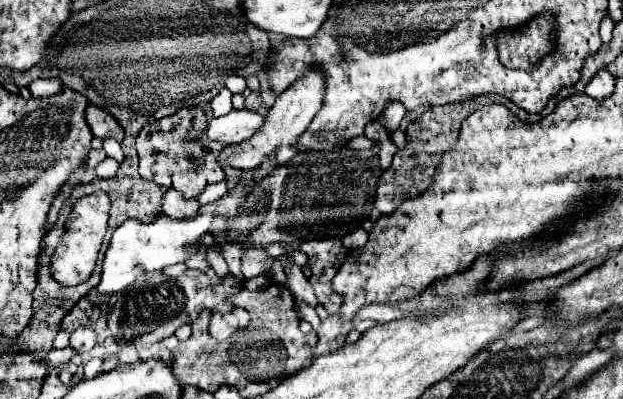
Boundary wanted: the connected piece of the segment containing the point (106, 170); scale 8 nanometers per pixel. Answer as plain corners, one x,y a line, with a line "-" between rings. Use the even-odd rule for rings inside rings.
107,157
103,163
99,163
99,165
95,167
95,173
97,173
99,179
111,179
111,177
117,173
117,169
119,169
119,163
117,163
115,159

